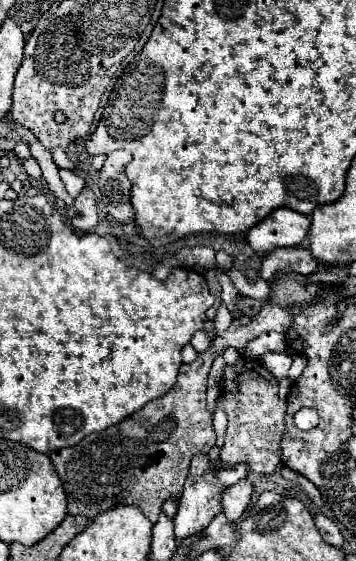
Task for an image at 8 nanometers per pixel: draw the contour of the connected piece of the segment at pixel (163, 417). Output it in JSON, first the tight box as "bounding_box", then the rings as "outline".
{"bounding_box":[49,300,299,522],"outline":[[[267,300],[263,310],[259,312],[259,316],[255,320],[251,318],[239,318],[239,320],[233,320],[231,326],[217,334],[215,340],[213,340],[213,346],[199,354],[195,362],[191,364],[183,364],[179,368],[179,376],[177,376],[177,382],[175,386],[161,398],[157,400],[151,400],[145,408],[137,410],[135,414],[131,414],[129,418],[125,418],[123,422],[111,426],[111,428],[105,428],[97,434],[91,434],[87,438],[83,438],[77,446],[71,446],[71,448],[61,448],[61,450],[55,450],[49,454],[61,482],[63,482],[63,490],[65,490],[65,496],[67,496],[67,502],[69,502],[69,514],[83,514],[87,516],[89,520],[97,518],[99,514],[115,508],[115,506],[121,506],[121,504],[129,504],[129,506],[137,506],[141,508],[141,512],[151,520],[151,522],[157,522],[159,514],[161,514],[161,504],[171,498],[171,496],[179,496],[181,490],[183,490],[183,484],[185,484],[185,478],[189,474],[189,460],[195,452],[209,452],[209,448],[213,448],[213,442],[215,442],[215,432],[213,432],[213,426],[211,426],[211,412],[207,408],[207,400],[205,400],[205,390],[207,390],[207,374],[209,374],[209,368],[213,364],[213,360],[217,356],[223,354],[225,348],[243,348],[243,344],[247,344],[249,340],[257,338],[259,334],[267,332],[267,330],[277,330],[281,334],[285,334],[285,330],[289,328],[289,322],[291,322],[291,316],[297,312],[299,308],[293,308],[293,312],[287,312],[283,310],[281,306],[275,306],[275,302]]]}

